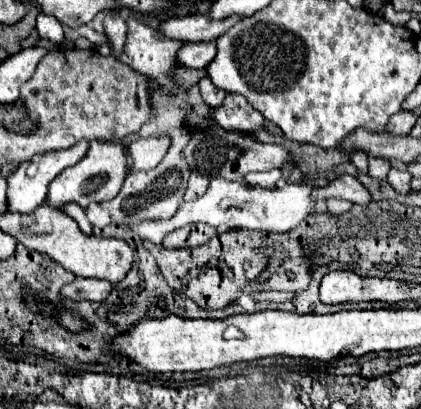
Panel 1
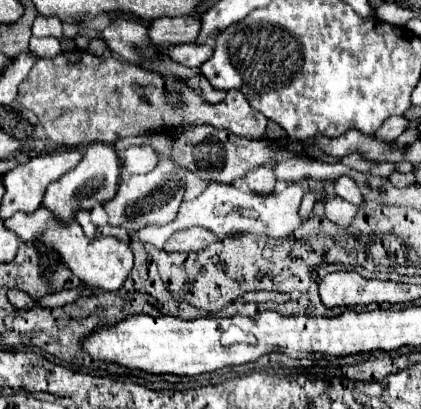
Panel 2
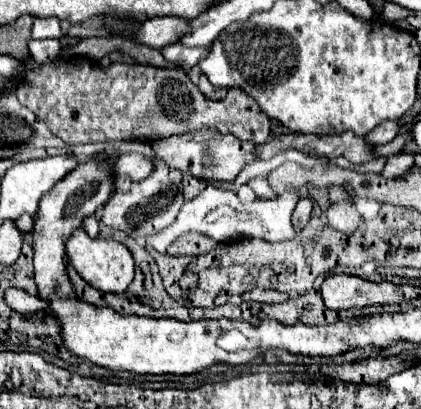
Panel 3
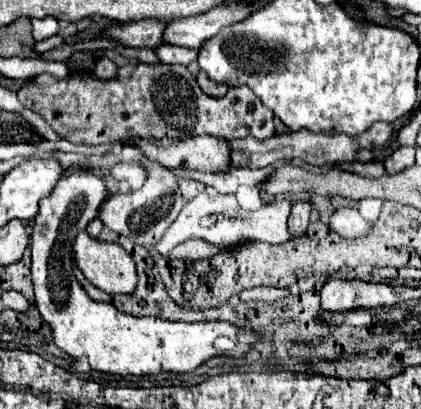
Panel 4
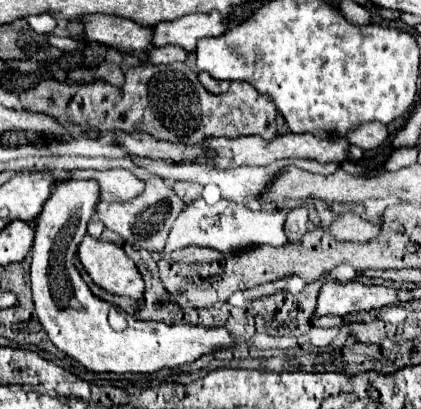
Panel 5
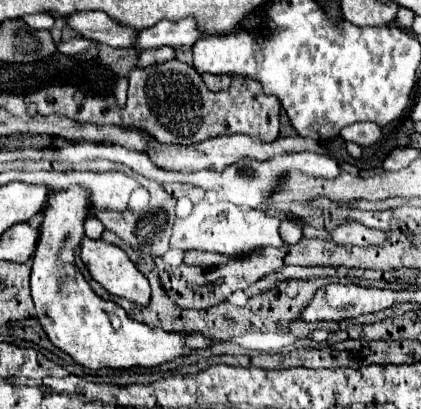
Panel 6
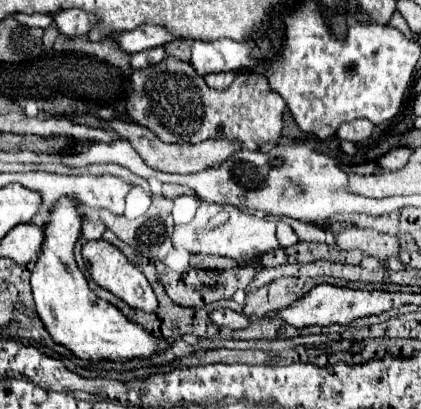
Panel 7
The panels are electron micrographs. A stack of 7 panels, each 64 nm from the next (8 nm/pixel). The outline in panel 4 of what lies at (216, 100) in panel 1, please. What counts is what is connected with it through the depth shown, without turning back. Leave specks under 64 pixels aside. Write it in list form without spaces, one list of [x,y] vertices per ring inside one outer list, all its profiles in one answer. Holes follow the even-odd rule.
[[[200,72],[196,80],[198,80],[198,86],[202,88],[202,92],[208,94],[208,96],[212,96],[212,98],[222,98],[228,92],[226,84],[216,84],[216,82],[208,80],[208,76],[204,72]]]

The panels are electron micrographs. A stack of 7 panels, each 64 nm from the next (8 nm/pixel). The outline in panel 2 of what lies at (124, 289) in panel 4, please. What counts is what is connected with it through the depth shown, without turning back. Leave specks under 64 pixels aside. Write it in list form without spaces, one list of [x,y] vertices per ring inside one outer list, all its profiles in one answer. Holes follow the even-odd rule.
[[[40,206],[32,214],[20,212],[16,216],[10,216],[8,220],[4,220],[4,226],[8,230],[16,232],[16,236],[22,242],[40,244],[40,246],[52,250],[82,282],[96,284],[102,290],[118,290],[132,270],[132,250],[126,242],[122,242],[118,238],[110,238],[110,236],[86,238],[76,220],[68,220],[68,222],[56,220],[56,216],[52,216],[52,212],[48,212],[44,206]]]

